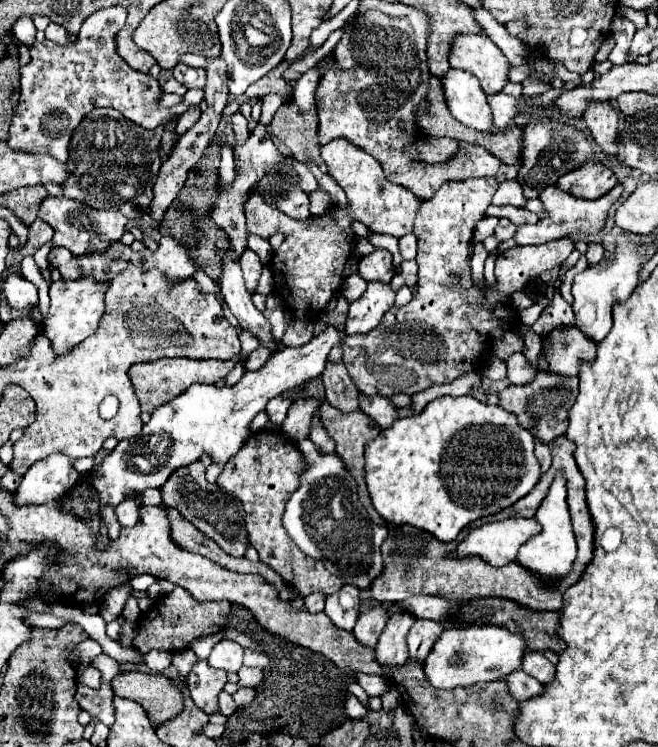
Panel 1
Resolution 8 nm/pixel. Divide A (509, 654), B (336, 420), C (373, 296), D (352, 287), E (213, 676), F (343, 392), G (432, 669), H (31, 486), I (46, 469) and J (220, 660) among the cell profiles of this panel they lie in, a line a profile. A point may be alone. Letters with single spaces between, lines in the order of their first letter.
A G
B
C
D
E
F
H I
J

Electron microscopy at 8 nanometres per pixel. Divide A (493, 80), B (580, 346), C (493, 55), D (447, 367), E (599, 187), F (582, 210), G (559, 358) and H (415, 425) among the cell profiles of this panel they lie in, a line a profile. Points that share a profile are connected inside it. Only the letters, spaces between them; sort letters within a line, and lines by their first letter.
A C
B G
D
E
F
H

